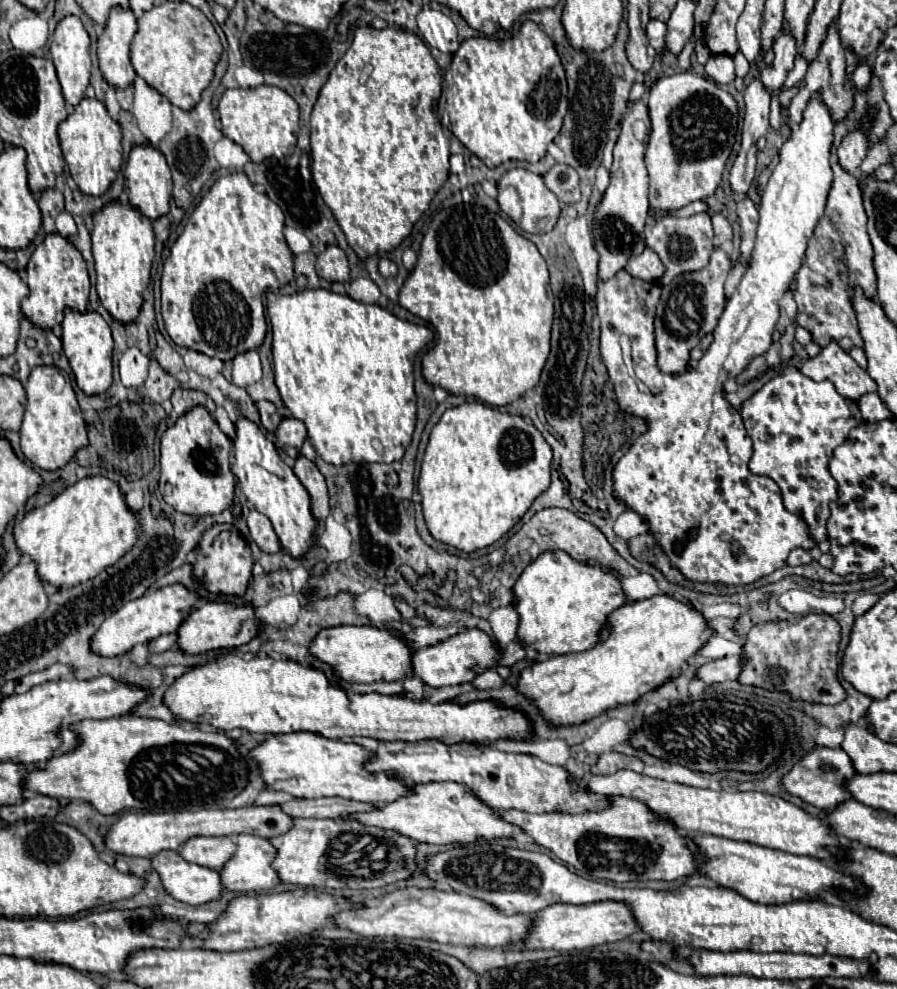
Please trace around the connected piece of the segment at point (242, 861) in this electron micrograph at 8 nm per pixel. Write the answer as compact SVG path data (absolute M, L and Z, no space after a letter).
M238 834L234 856L218 870L222 886L232 892L260 892L274 888L280 882L270 866L274 854L276 850L266 838Z

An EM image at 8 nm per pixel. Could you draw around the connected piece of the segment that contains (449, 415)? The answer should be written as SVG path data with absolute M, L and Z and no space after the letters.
M478 400L446 410L430 432L418 478L422 512L432 538L462 552L494 544L524 516L536 496L550 486L550 460L552 450L542 434L520 416L500 412Z

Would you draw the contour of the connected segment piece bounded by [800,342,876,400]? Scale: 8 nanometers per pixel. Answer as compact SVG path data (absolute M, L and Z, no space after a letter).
M830 342L816 358L808 358L800 372L816 382L830 380L838 394L850 400L858 400L868 392L876 392L876 382L862 370L848 352L844 352L838 344Z

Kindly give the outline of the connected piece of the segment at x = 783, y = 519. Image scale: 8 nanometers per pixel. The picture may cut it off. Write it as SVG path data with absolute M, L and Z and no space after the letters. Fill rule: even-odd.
M812 94L802 122L790 132L788 140L778 150L778 164L770 176L770 182L760 202L760 222L756 232L756 246L752 264L742 274L738 292L728 298L726 310L714 328L714 342L698 362L696 370L684 374L664 374L656 366L654 346L654 314L660 298L662 284L658 280L646 282L620 270L612 280L598 282L598 317L600 320L600 355L608 368L616 400L622 412L644 418L648 430L640 436L630 450L612 468L612 494L624 502L626 508L636 512L646 524L648 534L654 536L656 544L666 552L670 564L682 572L690 582L726 584L726 586L748 586L778 568L786 566L790 550L804 548L812 550L816 542L808 534L806 522L800 514L792 514L782 504L782 494L772 478L756 476L748 470L752 456L752 440L742 424L740 412L730 406L724 398L724 382L736 378L756 356L768 352L772 344L772 332L778 322L778 300L790 288L796 272L804 262L804 252L818 218L824 214L826 196L832 186L830 148L834 142L834 120L830 108L822 102L822 94ZM620 334L628 334L632 342L632 368L624 364Z

